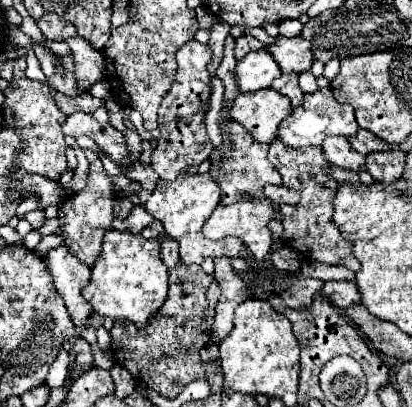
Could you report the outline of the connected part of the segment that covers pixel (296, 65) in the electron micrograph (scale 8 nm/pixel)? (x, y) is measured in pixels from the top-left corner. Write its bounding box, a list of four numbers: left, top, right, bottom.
[265,35,313,73]

